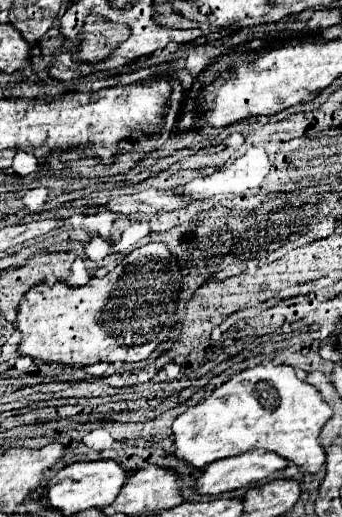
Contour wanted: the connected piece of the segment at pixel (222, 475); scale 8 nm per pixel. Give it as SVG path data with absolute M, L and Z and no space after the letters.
M249 451L245 455L235 455L233 459L211 463L201 471L193 487L199 495L219 495L267 479L271 473L281 471L287 465L285 459L271 451Z

